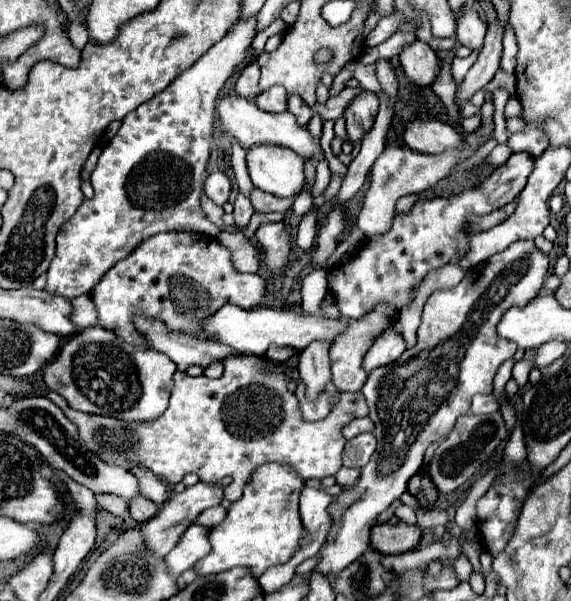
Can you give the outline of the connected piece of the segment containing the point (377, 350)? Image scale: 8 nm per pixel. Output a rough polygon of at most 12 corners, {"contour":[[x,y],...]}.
{"contour":[[387,329],[367,351],[363,369],[395,361],[407,343],[403,333]]}

